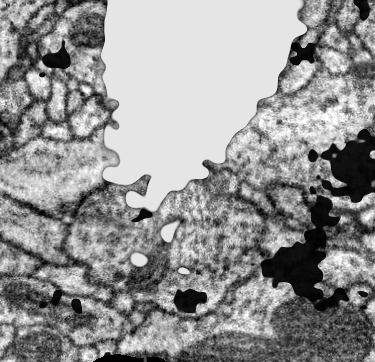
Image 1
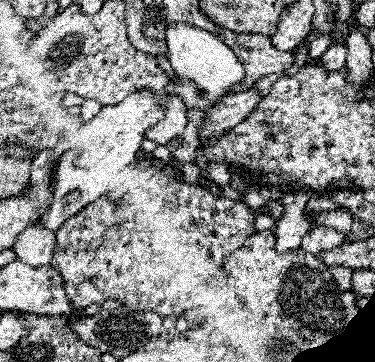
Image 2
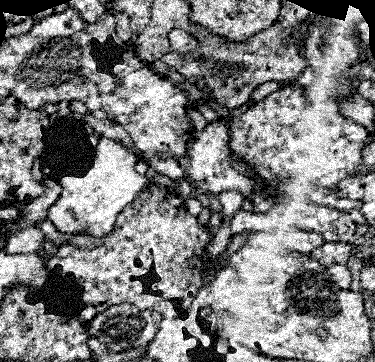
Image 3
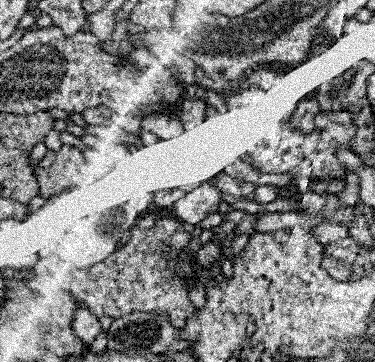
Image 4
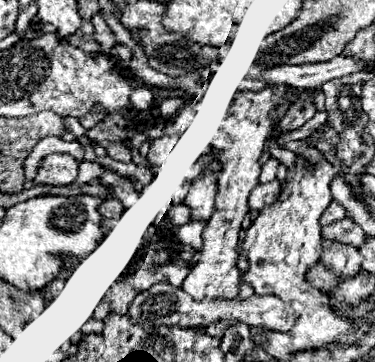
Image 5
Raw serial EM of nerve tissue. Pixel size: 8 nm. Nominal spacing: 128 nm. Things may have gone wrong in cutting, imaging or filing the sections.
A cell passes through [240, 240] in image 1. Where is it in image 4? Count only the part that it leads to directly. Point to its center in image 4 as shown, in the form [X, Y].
[151, 272]

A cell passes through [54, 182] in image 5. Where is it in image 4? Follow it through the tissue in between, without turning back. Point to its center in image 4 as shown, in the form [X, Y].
[58, 170]

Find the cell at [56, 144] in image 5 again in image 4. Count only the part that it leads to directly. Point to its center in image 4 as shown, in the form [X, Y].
[53, 140]

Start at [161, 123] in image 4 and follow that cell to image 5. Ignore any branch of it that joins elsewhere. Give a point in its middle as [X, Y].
[240, 134]

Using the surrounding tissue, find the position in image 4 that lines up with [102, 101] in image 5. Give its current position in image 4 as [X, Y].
[103, 99]

